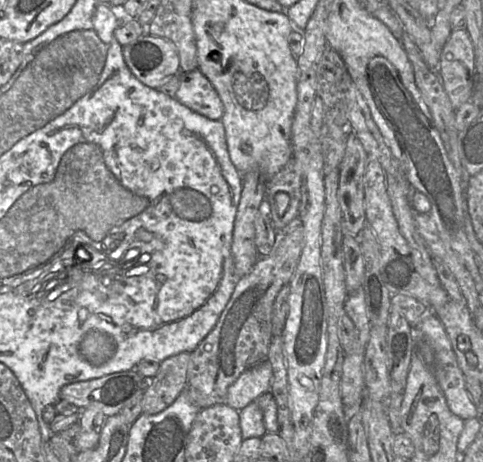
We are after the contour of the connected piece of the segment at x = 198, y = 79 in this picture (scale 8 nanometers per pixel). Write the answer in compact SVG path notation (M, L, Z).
M198 69L180 72L178 76L179 87L174 98L208 119L221 120L223 103L208 78Z

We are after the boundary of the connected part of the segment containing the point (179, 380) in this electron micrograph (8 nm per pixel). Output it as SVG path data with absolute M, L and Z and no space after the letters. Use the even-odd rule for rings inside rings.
M181 352L160 362L158 372L152 377L140 401L145 414L160 413L186 388L190 359L190 352Z

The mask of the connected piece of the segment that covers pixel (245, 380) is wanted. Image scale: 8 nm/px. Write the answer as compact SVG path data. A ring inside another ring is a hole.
M267 361L246 370L228 388L224 404L241 410L256 401L260 395L269 392L272 375L271 364Z

